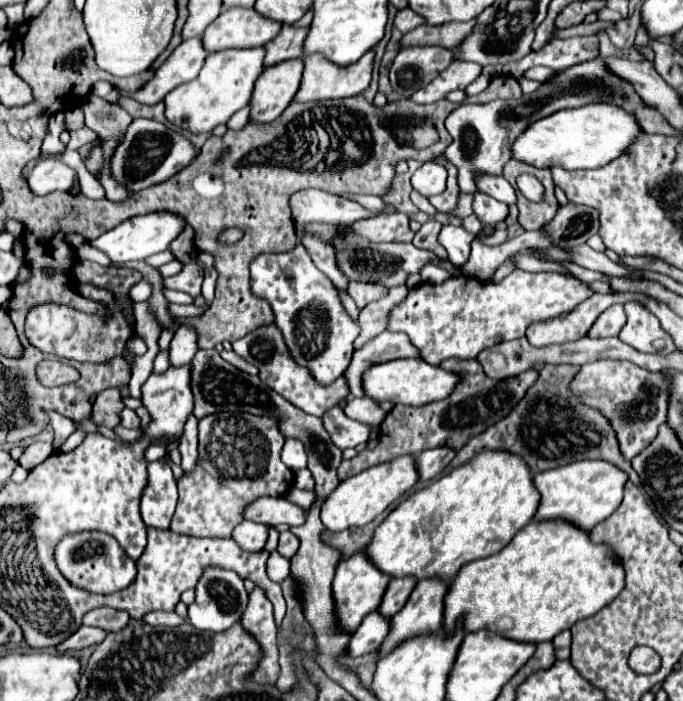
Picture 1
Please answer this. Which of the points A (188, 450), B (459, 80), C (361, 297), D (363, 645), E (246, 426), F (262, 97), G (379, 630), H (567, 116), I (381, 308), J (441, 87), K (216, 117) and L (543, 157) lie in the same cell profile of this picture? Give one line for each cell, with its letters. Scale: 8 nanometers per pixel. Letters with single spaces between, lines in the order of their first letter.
A
B J
C
D G
E
F
H L
I
K

